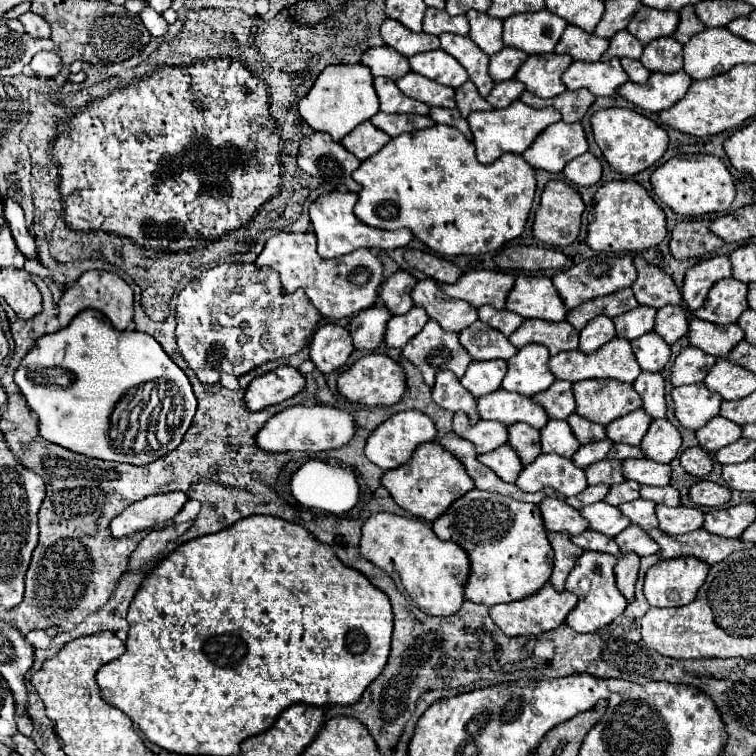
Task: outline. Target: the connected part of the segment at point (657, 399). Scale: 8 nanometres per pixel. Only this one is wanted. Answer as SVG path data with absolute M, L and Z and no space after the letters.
M641 371L633 385L635 385L635 391L643 399L643 409L653 419L663 419L665 409L667 409L665 407L665 379L663 379L663 375Z

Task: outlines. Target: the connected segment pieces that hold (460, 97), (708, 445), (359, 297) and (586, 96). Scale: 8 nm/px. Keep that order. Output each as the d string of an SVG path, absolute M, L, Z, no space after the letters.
M467 81L467 83L461 85L461 87L457 87L455 93L457 93L457 109L461 111L463 117L469 117L469 113L473 113L473 111L491 111L491 109L493 109L493 107L479 95L477 87L475 87L471 81Z
M721 415L713 417L707 425L697 431L697 441L705 451L715 453L717 449L737 441L741 437L741 427Z
M311 231L273 235L265 243L255 265L277 271L287 293L303 289L317 311L329 319L345 319L369 309L379 295L379 285L383 283L383 263L369 249L357 249L339 259L321 259L317 253L315 233Z
M577 89L577 91L565 91L553 99L539 99L533 93L525 91L525 93L521 93L521 101L525 105L537 107L537 109L555 107L563 115L563 121L575 123L575 121L581 121L581 117L587 113L591 103L595 101L595 95L589 93L587 89Z

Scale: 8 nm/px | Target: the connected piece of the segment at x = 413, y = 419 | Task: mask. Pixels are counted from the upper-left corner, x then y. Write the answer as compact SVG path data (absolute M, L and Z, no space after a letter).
M403 411L403 413L395 413L393 417L389 417L385 423L381 423L373 433L371 437L367 439L367 445L365 445L365 455L371 463L375 463L377 467L381 467L383 471L391 471L391 469L397 469L401 465L405 465L413 451L421 445L421 443L427 443L427 441L433 441L437 437L437 429L433 425L433 419L427 417L425 413L421 411Z

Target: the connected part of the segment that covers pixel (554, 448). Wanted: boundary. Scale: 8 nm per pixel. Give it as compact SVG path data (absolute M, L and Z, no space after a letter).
M551 419L545 429L541 429L541 449L543 453L557 453L561 457L571 457L579 449L579 441L569 429L567 421Z

